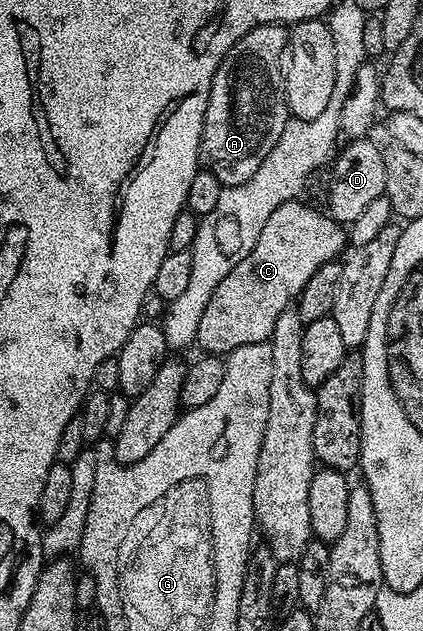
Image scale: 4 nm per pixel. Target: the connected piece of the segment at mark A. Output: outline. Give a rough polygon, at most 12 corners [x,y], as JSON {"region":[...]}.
{"region":[[253,28],[213,77],[199,157],[224,187],[277,145],[288,28]]}

